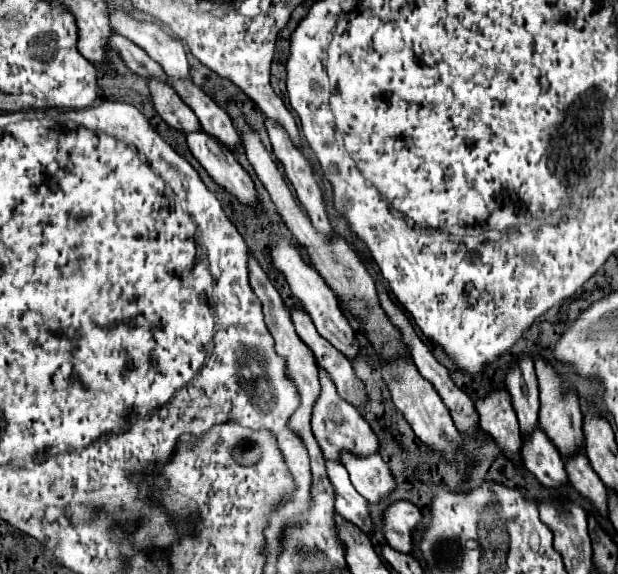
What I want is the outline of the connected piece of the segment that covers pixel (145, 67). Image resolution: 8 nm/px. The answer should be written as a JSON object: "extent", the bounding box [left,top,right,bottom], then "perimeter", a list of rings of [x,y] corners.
{"extent":[108,34,166,82],"perimeter":[[[110,34],[108,36],[108,48],[118,52],[120,58],[124,60],[124,64],[134,72],[140,74],[144,78],[148,76],[156,76],[160,80],[166,82],[166,74],[162,70],[162,66],[158,66],[156,60],[152,60],[140,46],[136,46],[134,42],[130,42],[128,38],[120,36],[120,34]]]}

